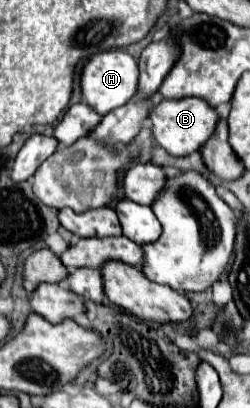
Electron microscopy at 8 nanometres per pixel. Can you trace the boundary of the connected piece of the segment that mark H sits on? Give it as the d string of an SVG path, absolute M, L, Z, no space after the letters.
M111 49L111 51L103 51L93 55L81 69L79 75L79 83L81 83L81 93L83 93L83 101L93 107L99 115L107 115L109 111L125 105L137 91L137 63L135 59L123 51L123 49Z

